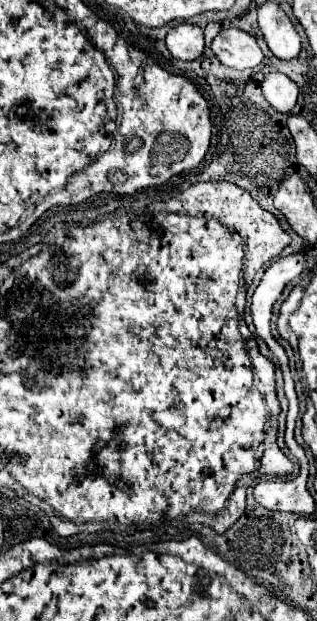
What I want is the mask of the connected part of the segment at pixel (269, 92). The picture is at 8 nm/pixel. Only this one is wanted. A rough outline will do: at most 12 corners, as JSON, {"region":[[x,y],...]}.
{"region":[[271,72],[263,80],[263,96],[279,114],[297,104],[297,84]]}

